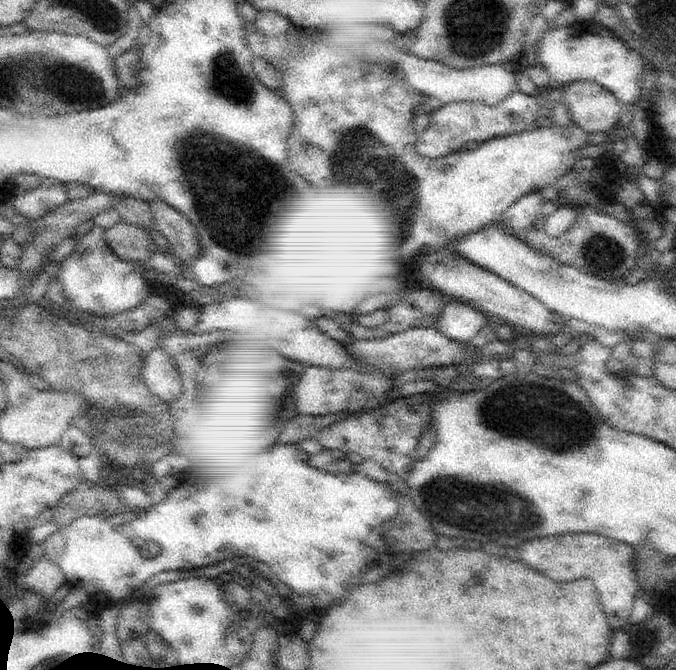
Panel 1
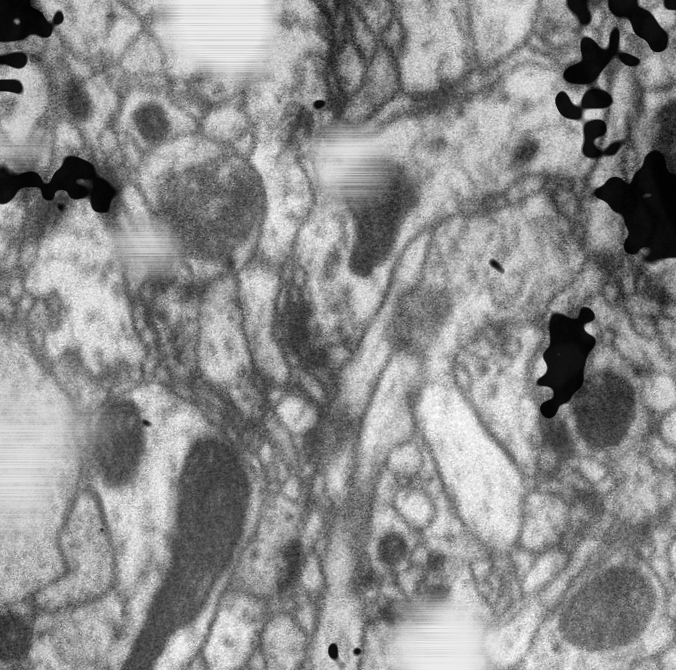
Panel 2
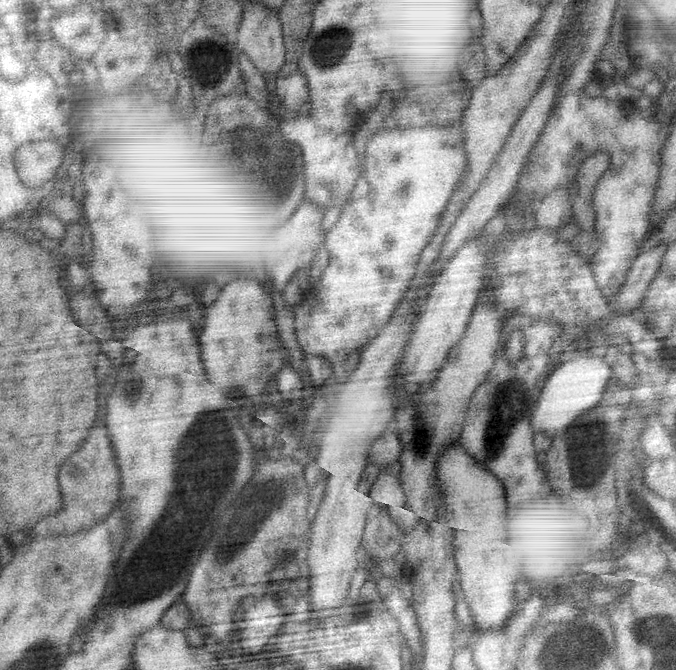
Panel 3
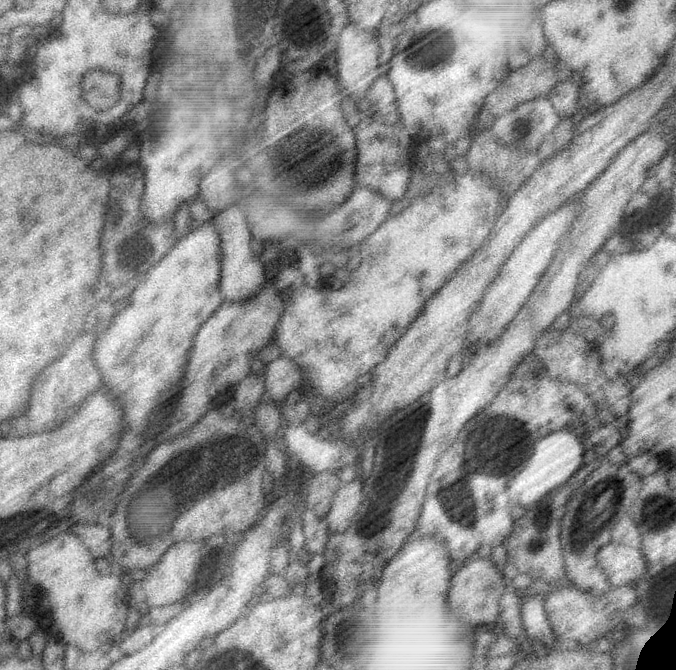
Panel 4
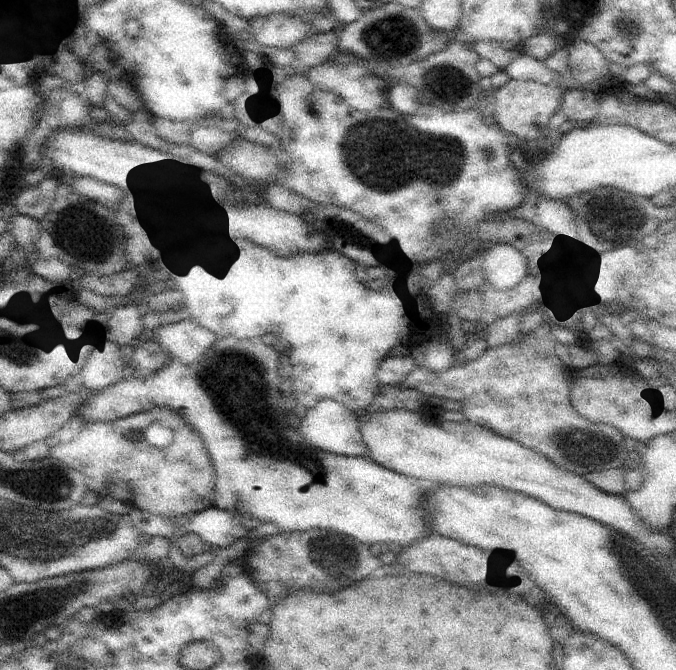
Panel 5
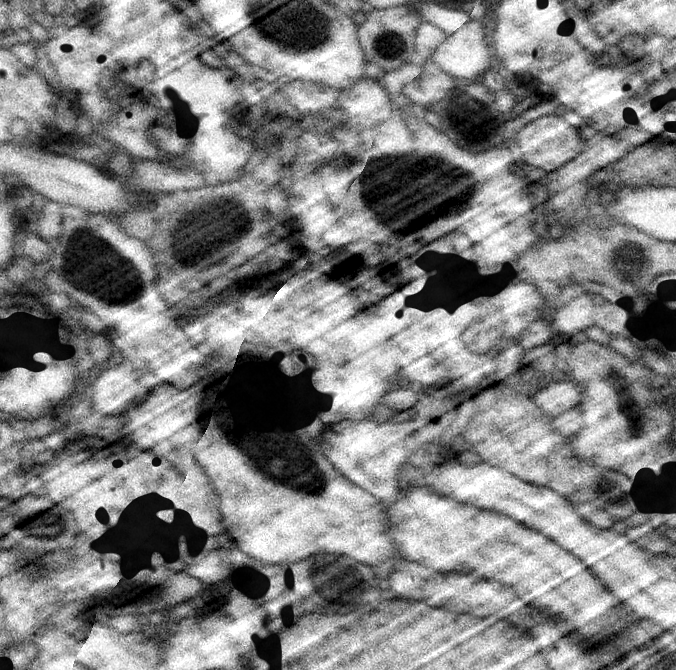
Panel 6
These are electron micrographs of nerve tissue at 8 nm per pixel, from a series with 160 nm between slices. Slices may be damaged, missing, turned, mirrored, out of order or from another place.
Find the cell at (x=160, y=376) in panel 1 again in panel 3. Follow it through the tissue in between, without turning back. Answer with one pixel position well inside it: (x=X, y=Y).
(x=291, y=92)

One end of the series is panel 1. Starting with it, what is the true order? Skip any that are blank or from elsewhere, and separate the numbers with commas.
1, 2, 3, 4, 5, 6

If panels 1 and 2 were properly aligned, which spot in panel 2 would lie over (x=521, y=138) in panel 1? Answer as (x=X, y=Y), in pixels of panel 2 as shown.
(x=490, y=458)

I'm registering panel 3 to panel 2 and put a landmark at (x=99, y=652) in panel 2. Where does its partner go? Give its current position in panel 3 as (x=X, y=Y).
(x=73, y=595)

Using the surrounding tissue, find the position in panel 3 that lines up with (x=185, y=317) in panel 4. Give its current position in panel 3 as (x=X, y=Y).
(x=177, y=358)

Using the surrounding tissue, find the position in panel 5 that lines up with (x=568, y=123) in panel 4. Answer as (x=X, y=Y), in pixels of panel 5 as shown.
(x=57, y=197)

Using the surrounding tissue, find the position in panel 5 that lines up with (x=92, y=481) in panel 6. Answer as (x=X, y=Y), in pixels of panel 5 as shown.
(x=88, y=447)

